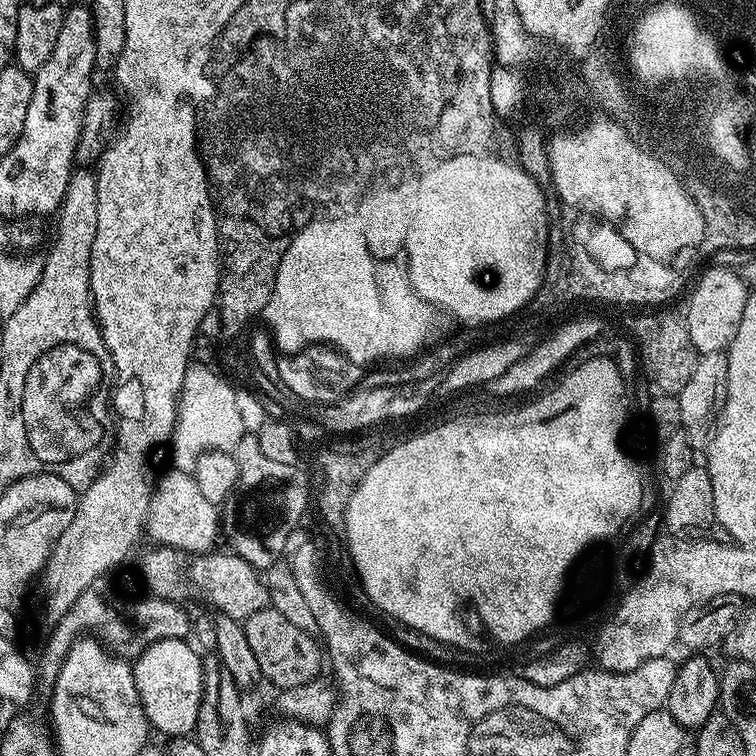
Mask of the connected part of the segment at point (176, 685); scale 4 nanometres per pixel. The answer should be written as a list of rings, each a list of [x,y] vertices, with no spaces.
[[[187,639],[156,640],[149,643],[145,647],[145,652],[143,649],[134,660],[132,673],[136,679],[136,689],[149,725],[155,731],[157,728],[158,731],[165,732],[168,738],[187,737],[189,734],[195,733],[202,711],[200,703],[204,700],[204,688],[206,688],[202,656],[191,643],[189,643],[190,645],[188,643]]]

